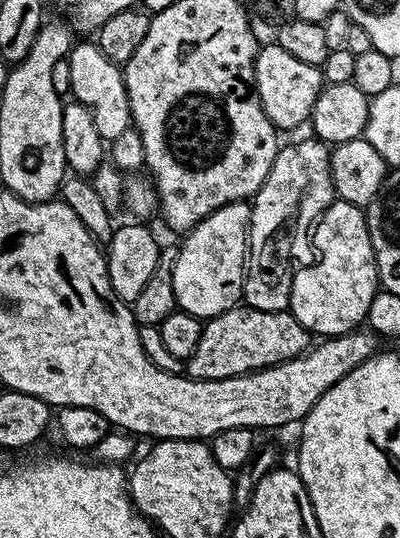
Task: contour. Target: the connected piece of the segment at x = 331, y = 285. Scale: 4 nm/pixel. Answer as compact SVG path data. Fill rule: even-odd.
M334 199L313 226L311 245L321 258L314 265L302 264L293 274L288 312L292 313L297 322L310 334L322 333L320 336L325 339L352 333L364 322L367 307L371 307L371 299L375 299L379 292L375 251L371 247L371 235L367 231L364 208Z

